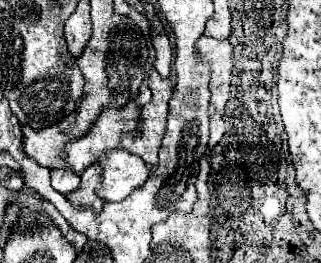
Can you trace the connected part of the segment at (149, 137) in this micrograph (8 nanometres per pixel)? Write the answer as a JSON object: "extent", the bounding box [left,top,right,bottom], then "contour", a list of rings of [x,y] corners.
{"extent":[121,70,173,164],"contour":[[[151,70],[149,74],[149,88],[153,92],[151,102],[143,106],[141,120],[137,126],[137,136],[129,136],[121,140],[121,148],[139,156],[145,164],[157,164],[157,152],[161,148],[161,138],[165,134],[167,124],[167,108],[173,96],[173,82],[161,80],[161,76]]]}

